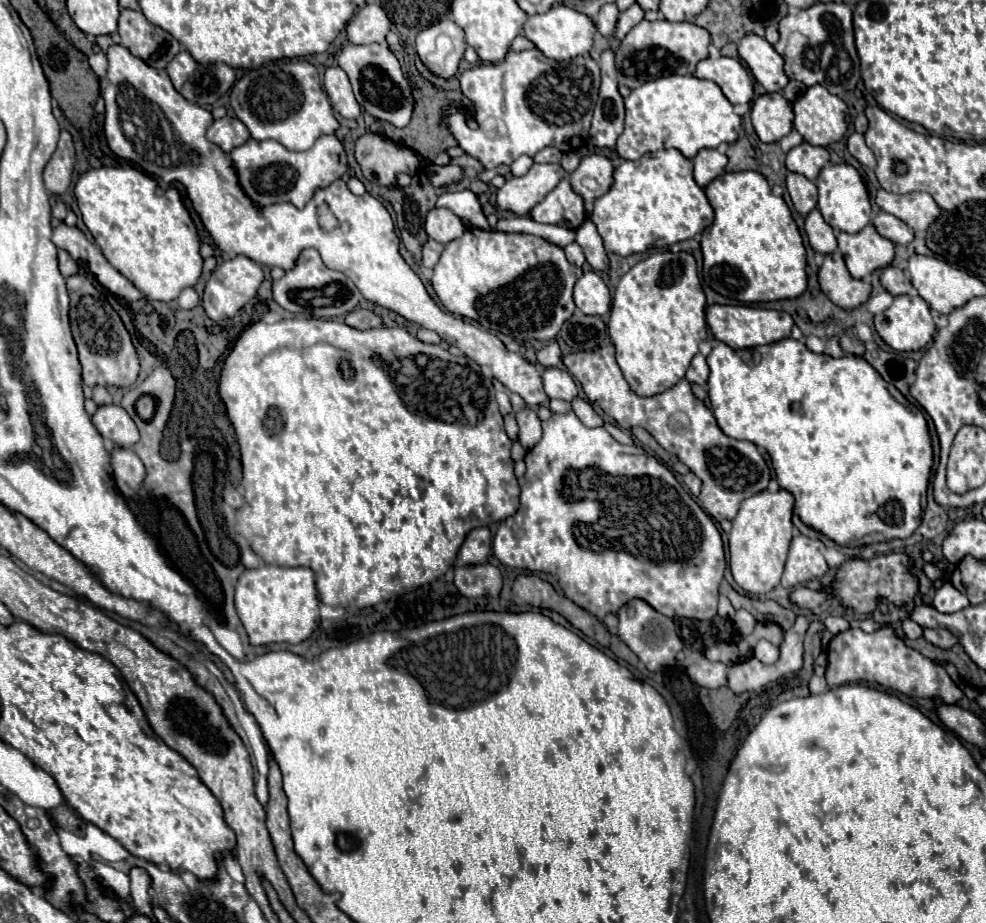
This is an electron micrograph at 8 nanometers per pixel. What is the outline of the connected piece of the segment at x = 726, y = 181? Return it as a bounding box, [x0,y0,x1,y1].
[700,171,806,303]

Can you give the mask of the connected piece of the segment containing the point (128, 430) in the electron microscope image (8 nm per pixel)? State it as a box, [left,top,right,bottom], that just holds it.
[92,405,138,449]

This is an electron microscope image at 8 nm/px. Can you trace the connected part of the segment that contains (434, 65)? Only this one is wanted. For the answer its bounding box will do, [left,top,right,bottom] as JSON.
[416,19,464,77]

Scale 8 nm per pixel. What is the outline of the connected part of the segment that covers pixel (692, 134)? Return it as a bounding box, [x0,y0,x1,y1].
[616,75,742,159]

